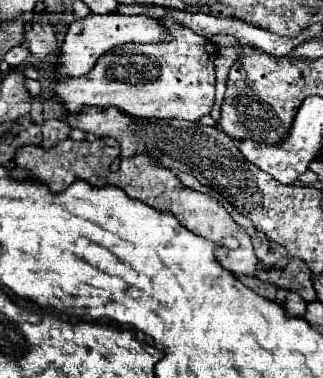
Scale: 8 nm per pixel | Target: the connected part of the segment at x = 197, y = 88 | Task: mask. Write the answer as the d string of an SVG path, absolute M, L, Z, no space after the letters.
M169 16L161 20L173 34L171 42L123 44L103 54L89 74L53 84L53 94L65 102L67 112L79 112L83 106L117 106L137 118L181 118L191 122L209 114L215 100L213 62L217 48L205 36L179 26Z

